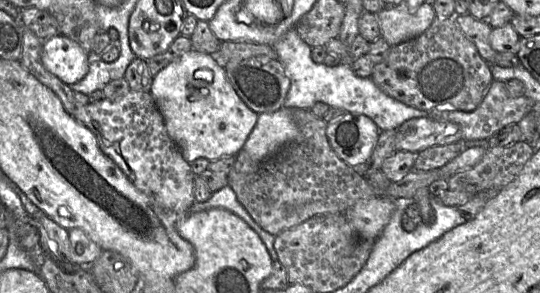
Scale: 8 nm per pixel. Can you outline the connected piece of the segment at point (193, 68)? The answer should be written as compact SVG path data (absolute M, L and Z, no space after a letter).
M194 49L163 68L154 78L150 93L162 114L166 130L188 163L198 158L209 161L226 156L236 156L256 125L258 114L238 96L229 82L224 67L211 54Z

